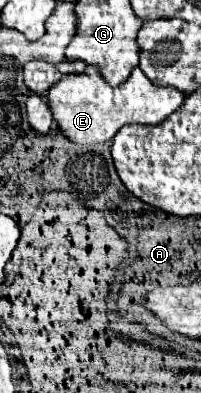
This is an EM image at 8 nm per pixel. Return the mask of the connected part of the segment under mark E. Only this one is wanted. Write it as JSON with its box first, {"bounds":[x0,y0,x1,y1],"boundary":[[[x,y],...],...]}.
{"bounds":[46,68,184,146],"boundary":[[[86,68],[80,76],[66,76],[56,84],[46,96],[48,108],[52,112],[58,130],[74,144],[90,146],[98,142],[108,142],[116,136],[116,132],[126,124],[146,124],[156,126],[164,122],[174,110],[178,110],[184,102],[184,94],[176,92],[176,88],[160,88],[152,84],[140,70],[132,70],[128,80],[116,88],[112,88],[104,78],[94,72],[94,68]]]}

